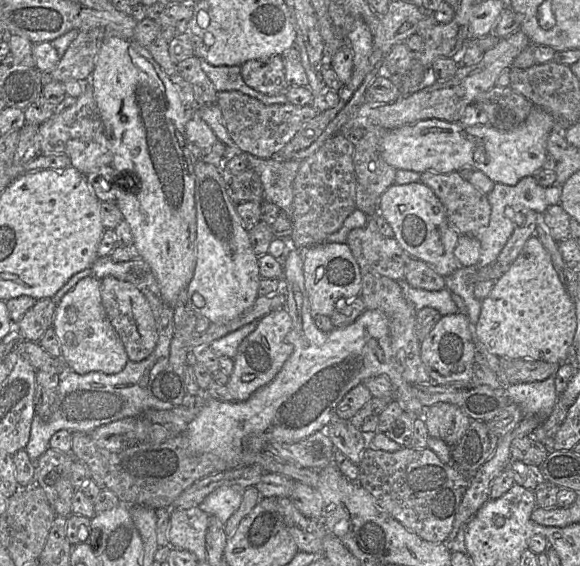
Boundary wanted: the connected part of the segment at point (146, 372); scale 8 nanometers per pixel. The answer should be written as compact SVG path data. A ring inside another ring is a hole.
M109 256L97 258L89 269L91 276L98 280L108 276L115 277L131 283L145 296L155 321L157 343L147 358L140 362L128 361L117 374L89 372L81 375L63 363L50 417L43 420L35 414L32 420L30 439L25 451L33 462L49 449L51 437L60 430L89 434L99 426L125 418L140 417L147 410L169 410L174 407L169 402L159 400L151 390L151 384L169 363L170 344L174 333L173 309L163 301L152 269L142 259L114 262Z

